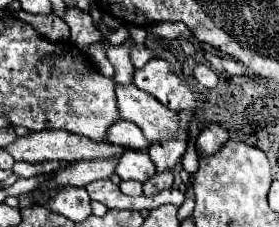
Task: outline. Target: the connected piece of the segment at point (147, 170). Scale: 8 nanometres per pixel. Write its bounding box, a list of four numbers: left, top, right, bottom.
[115,149,155,183]

